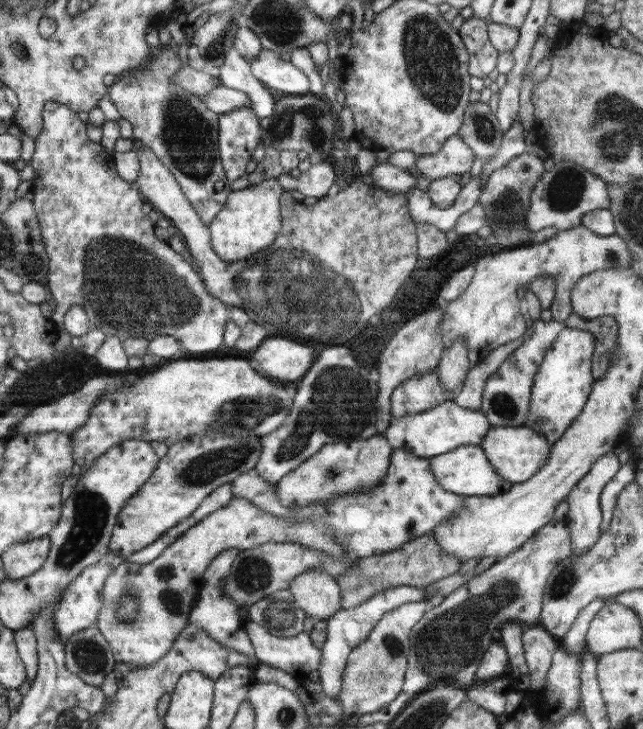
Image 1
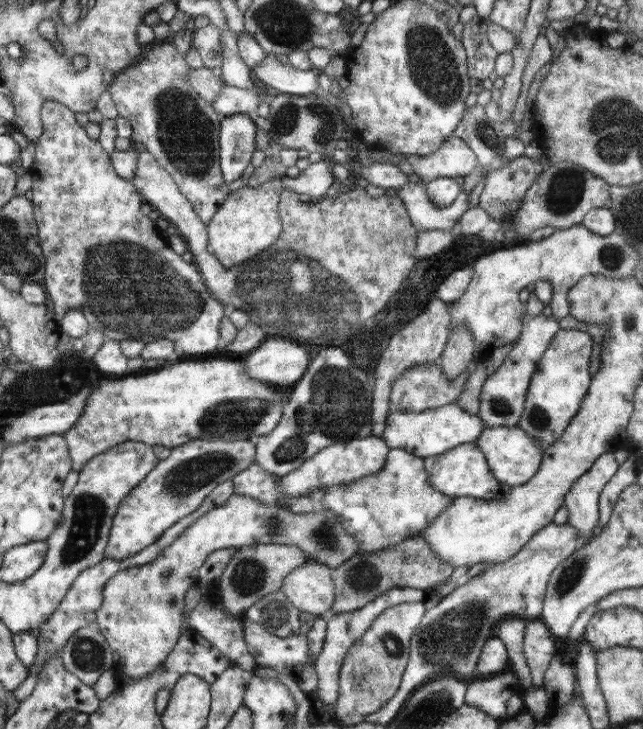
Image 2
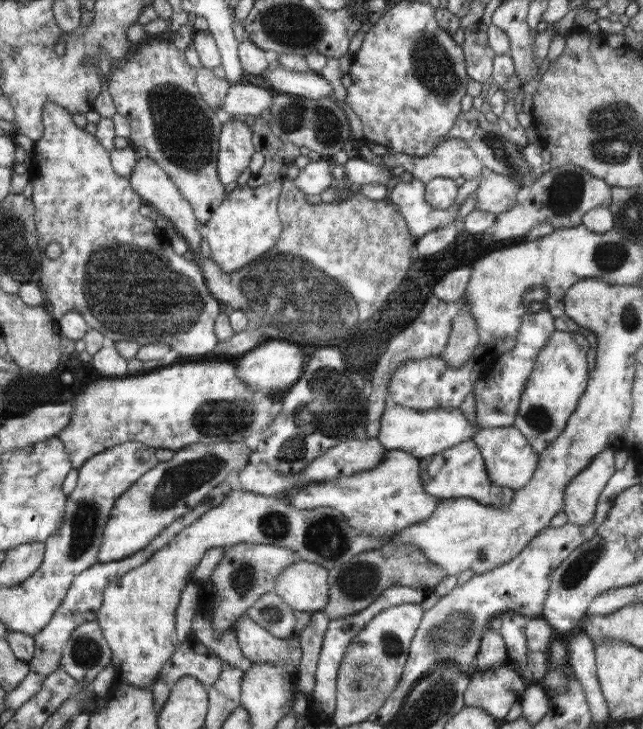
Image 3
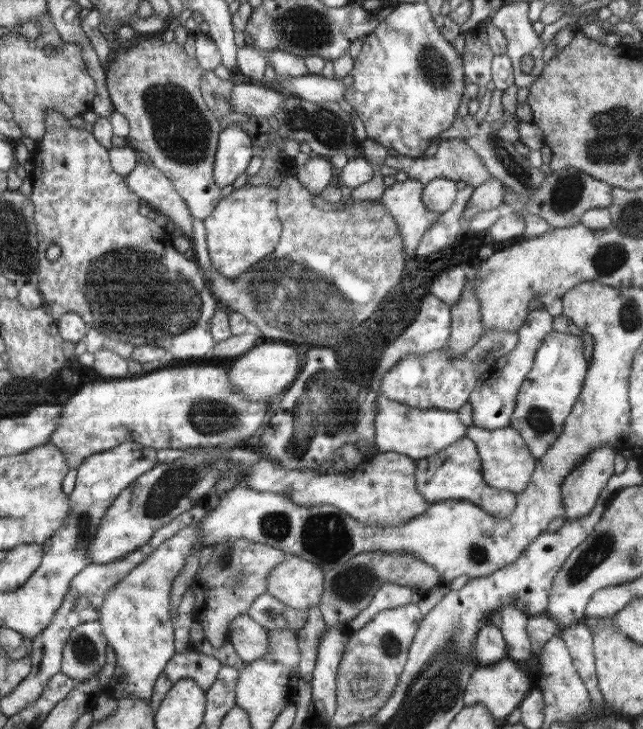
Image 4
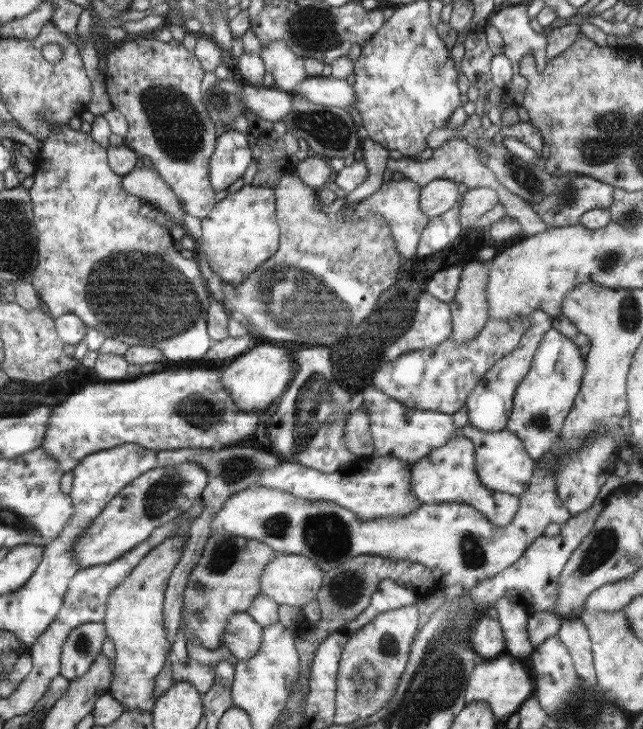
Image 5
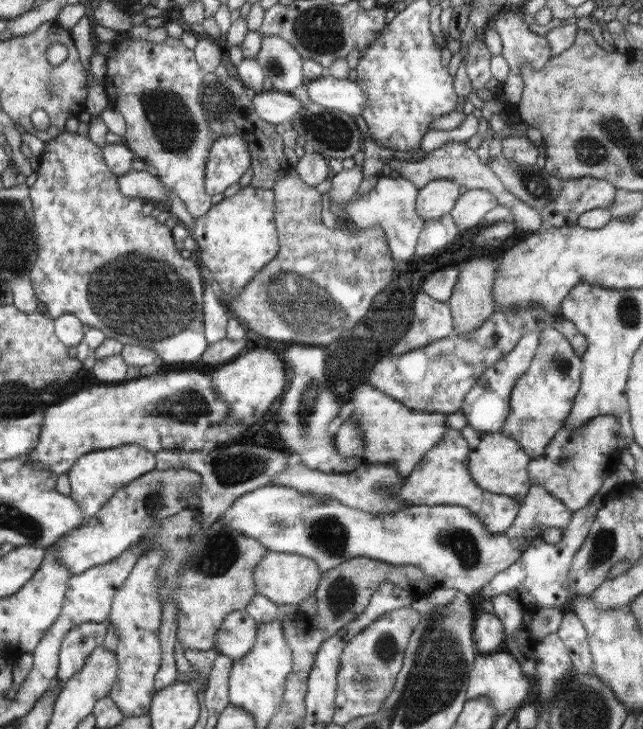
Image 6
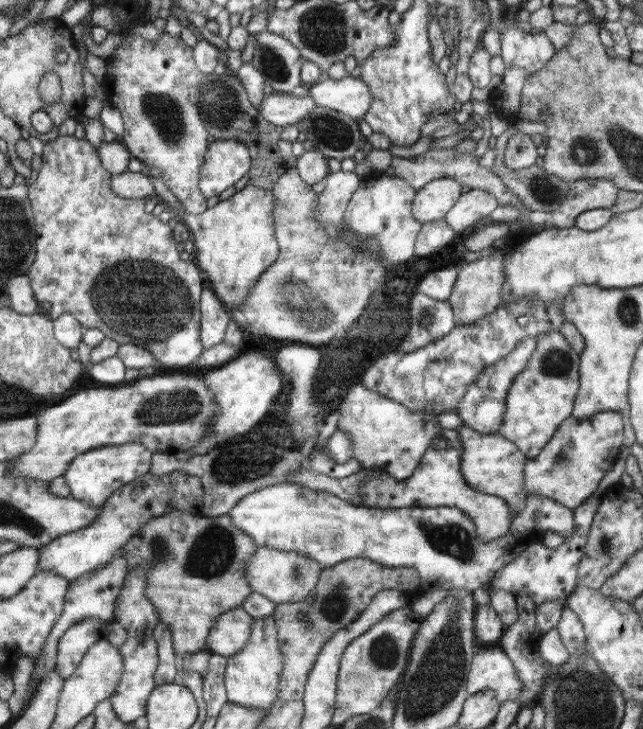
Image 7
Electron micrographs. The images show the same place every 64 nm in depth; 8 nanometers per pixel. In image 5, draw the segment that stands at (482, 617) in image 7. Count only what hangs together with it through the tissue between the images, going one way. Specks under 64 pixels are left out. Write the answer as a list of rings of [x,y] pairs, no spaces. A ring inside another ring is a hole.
[[[483,616],[481,620],[477,620],[477,624],[471,628],[467,640],[469,640],[469,646],[483,658],[497,658],[497,656],[505,654],[505,650],[507,650],[507,644],[503,638],[503,628],[501,628],[499,620],[493,620],[489,616]]]

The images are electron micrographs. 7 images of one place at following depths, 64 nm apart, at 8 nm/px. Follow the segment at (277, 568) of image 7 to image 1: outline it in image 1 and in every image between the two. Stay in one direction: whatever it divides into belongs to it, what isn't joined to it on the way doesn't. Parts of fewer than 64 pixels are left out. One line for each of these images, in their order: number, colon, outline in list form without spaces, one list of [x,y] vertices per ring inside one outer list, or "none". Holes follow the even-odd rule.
1: [[[311,568],[299,574],[287,590],[293,592],[299,608],[315,620],[327,620],[341,610],[341,586],[323,568]]]
2: [[[311,560],[283,578],[281,592],[285,592],[285,596],[301,612],[327,618],[333,612],[333,604],[337,596],[331,572],[333,568]]]
3: [[[297,560],[277,576],[273,592],[285,600],[293,610],[323,612],[329,602],[329,570],[319,564]]]
4: [[[287,554],[287,560],[269,572],[267,594],[281,600],[281,604],[307,612],[311,606],[321,604],[325,592],[323,580],[325,570],[321,570],[317,564]]]
5: [[[281,554],[261,572],[261,590],[277,604],[299,606],[317,598],[323,586],[323,570],[305,556]]]
6: [[[267,550],[267,556],[255,566],[255,572],[253,572],[257,592],[261,596],[267,596],[269,600],[277,602],[279,606],[301,604],[305,598],[309,598],[311,594],[317,592],[321,576],[323,576],[323,572],[319,570],[319,566],[313,558],[297,556],[291,552],[269,552],[269,550]]]

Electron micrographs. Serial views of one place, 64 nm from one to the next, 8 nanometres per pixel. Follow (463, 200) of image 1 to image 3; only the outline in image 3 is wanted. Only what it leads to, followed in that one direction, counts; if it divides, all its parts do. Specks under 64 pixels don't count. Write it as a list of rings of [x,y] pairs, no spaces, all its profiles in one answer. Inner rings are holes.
[[[415,178],[411,182],[399,180],[387,200],[405,218],[405,224],[407,224],[409,232],[413,234],[413,240],[421,238],[423,234],[427,234],[435,228],[443,228],[443,226],[455,222],[459,208],[461,208],[455,204],[447,210],[433,208],[429,202],[425,202],[425,184]]]

